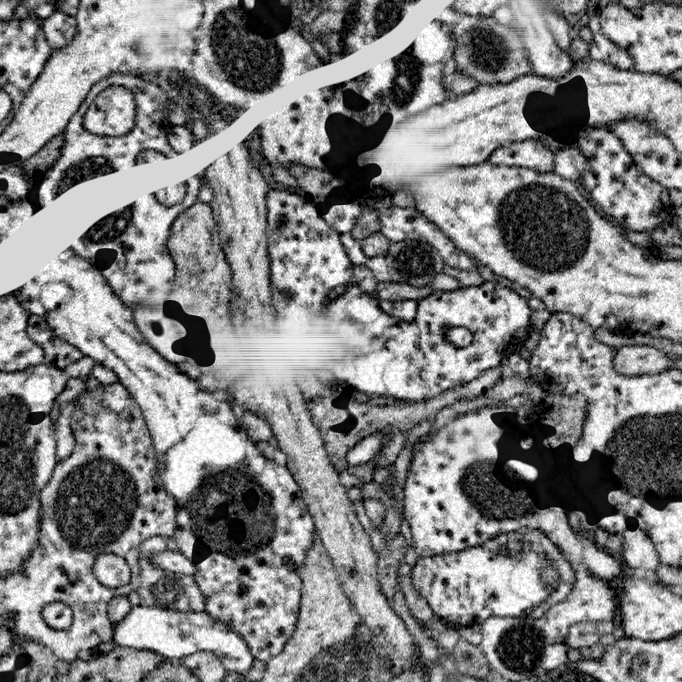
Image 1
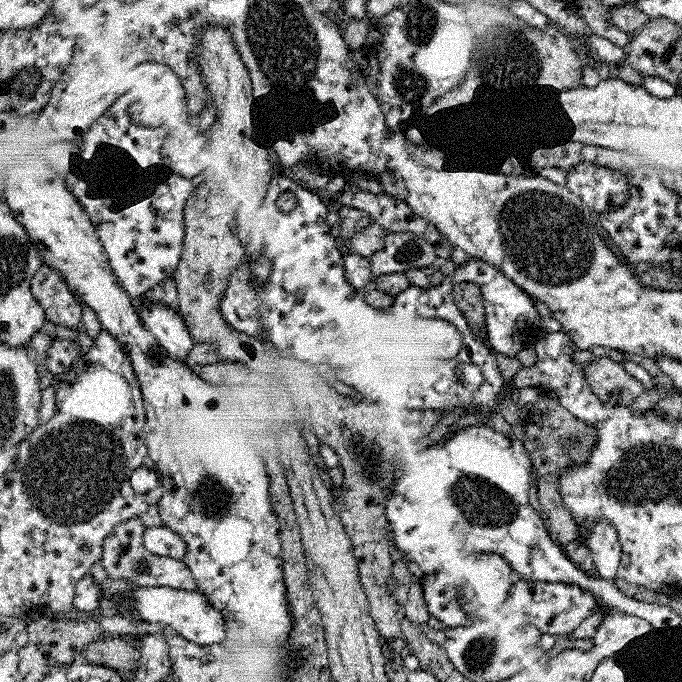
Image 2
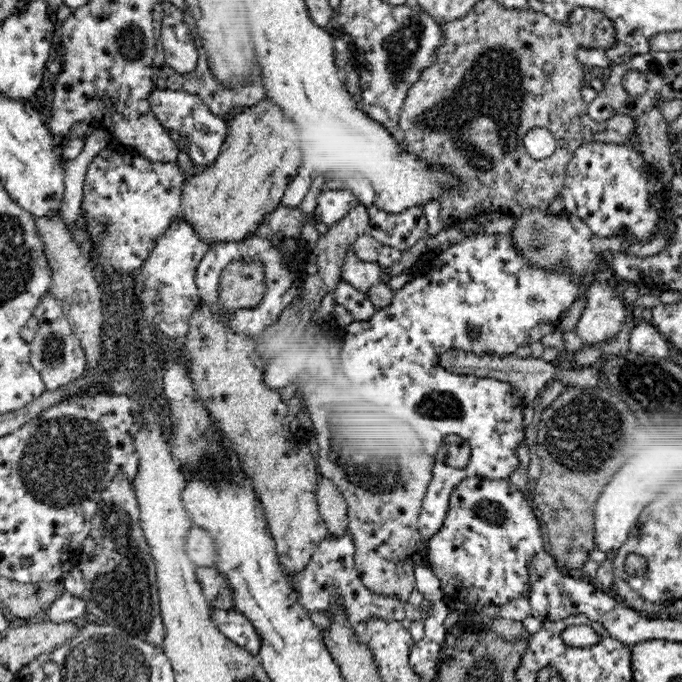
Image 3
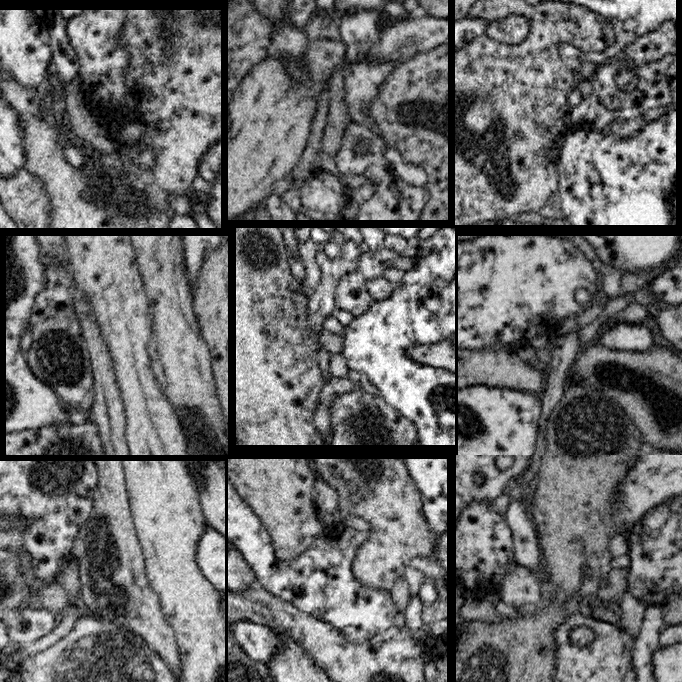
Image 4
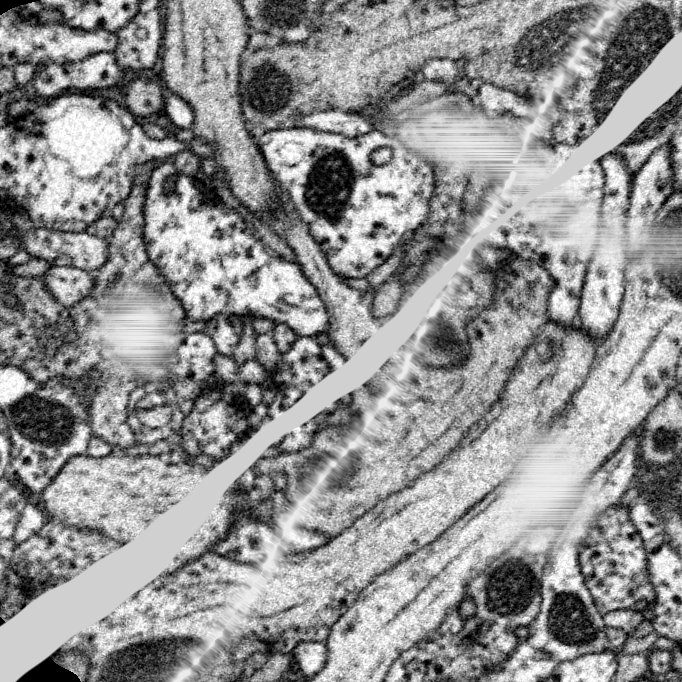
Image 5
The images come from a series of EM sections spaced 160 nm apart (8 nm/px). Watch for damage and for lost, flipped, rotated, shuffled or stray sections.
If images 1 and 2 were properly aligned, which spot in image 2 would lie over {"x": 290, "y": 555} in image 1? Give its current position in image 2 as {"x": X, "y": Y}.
{"x": 264, "y": 542}

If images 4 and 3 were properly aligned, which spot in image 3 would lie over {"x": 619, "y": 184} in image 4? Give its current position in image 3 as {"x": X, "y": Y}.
{"x": 625, "y": 187}

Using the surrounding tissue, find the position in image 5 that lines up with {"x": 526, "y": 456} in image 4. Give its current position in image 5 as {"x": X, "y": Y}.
{"x": 338, "y": 124}

